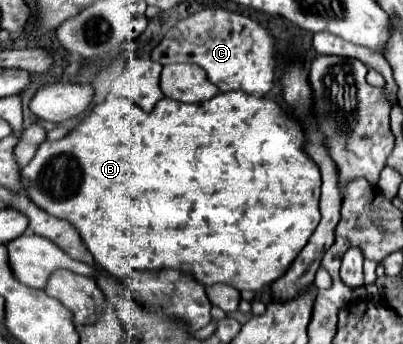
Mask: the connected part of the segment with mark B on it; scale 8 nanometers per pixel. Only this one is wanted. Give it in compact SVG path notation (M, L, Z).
M224 92L214 98L198 104L184 104L172 98L162 98L152 112L144 112L128 98L106 98L98 104L86 120L82 120L68 136L54 142L42 142L36 150L36 156L26 168L22 168L22 184L28 186L28 196L42 210L56 218L68 220L82 236L86 248L108 274L116 278L130 276L134 270L162 270L176 268L192 272L198 282L204 286L210 284L230 284L236 290L258 292L264 286L272 284L290 268L294 258L300 254L308 238L312 236L316 224L320 222L318 198L320 198L320 170L316 162L306 154L306 132L304 124L288 116L278 102L270 98L252 96L246 92Z

